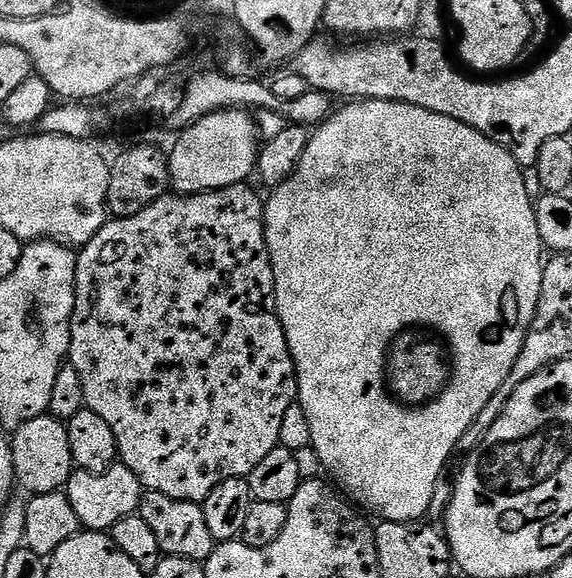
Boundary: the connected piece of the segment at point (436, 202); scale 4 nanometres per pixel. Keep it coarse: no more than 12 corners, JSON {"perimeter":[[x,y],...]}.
{"perimeter":[[362,99],[264,200],[322,468],[429,515],[539,305],[515,157]]}

